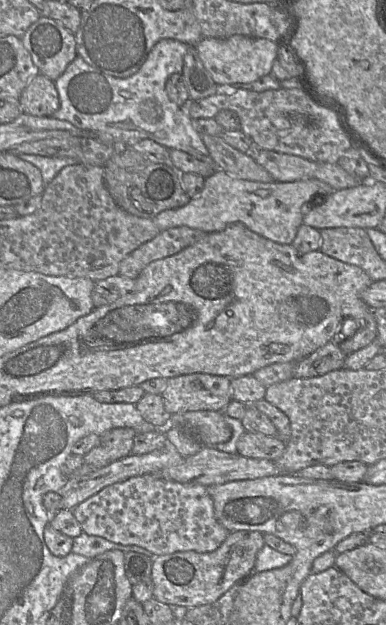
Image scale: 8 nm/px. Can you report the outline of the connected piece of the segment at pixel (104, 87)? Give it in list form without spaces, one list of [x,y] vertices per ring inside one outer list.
[[[162,39],[154,45],[154,47],[148,54],[148,57],[147,57],[146,61],[144,62],[144,64],[142,65],[142,67],[140,68],[140,70],[128,78],[116,78],[109,74],[106,74],[106,73],[102,72],[101,70],[89,65],[81,56],[77,55],[76,58],[68,65],[65,72],[58,79],[56,79],[54,81],[56,89],[58,91],[58,95],[59,95],[60,107],[53,114],[52,117],[59,119],[59,120],[68,121],[75,127],[85,130],[85,131],[89,131],[93,135],[93,137],[84,137],[84,138],[95,138],[99,142],[101,142],[105,145],[108,145],[108,146],[112,146],[112,147],[130,147],[132,144],[134,144],[142,139],[151,139],[151,140],[157,142],[158,144],[161,144],[161,145],[167,147],[168,149],[176,149],[176,150],[186,152],[186,153],[190,154],[191,156],[193,156],[194,158],[196,158],[200,161],[203,161],[203,162],[207,163],[208,165],[212,166],[216,171],[216,170],[218,170],[218,167],[217,167],[216,163],[214,162],[214,160],[212,159],[207,147],[205,146],[205,144],[202,140],[201,134],[196,130],[195,122],[188,116],[185,108],[178,106],[177,104],[175,104],[174,102],[172,102],[170,100],[170,98],[168,97],[167,92],[165,90],[165,85],[166,85],[168,78],[172,74],[175,74],[175,73],[181,74],[182,73],[184,56],[188,50],[189,50],[189,45],[186,43],[182,43],[182,42],[180,42],[178,40],[174,40],[174,39]]]

